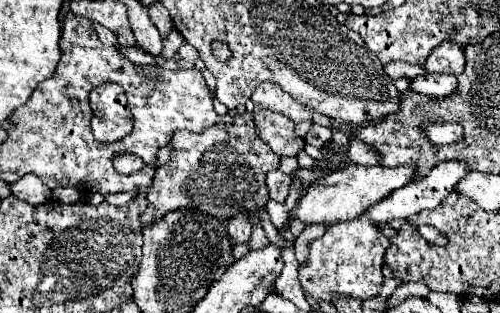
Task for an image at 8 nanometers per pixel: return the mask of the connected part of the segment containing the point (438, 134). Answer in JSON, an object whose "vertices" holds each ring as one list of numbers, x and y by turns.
{"vertices":[[429,123,425,133,435,145,451,145,463,139,463,127,457,123]]}

